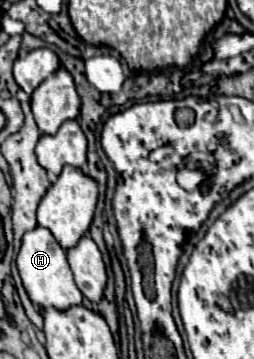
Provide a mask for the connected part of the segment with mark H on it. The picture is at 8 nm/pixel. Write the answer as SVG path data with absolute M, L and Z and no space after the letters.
M36 227L22 237L22 247L16 257L16 265L18 265L18 273L22 277L24 289L30 297L30 301L34 303L34 307L38 307L38 309L54 307L58 311L66 311L72 305L82 305L84 297L74 283L72 271L66 261L66 251L54 241L54 237L48 229Z

